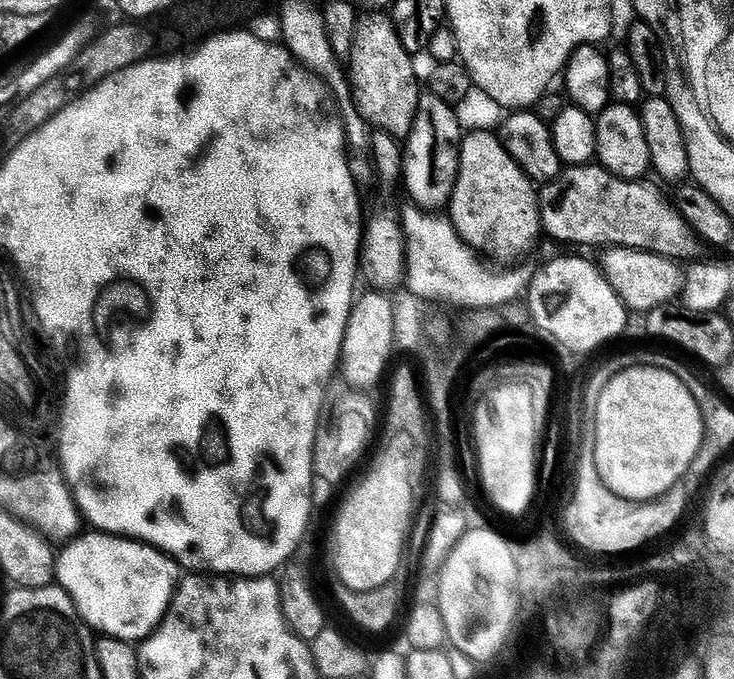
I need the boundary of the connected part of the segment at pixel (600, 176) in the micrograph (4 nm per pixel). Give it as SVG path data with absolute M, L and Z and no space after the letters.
M572 166L559 178L539 189L540 220L545 233L568 244L600 244L614 248L636 248L639 252L653 252L677 262L692 262L702 249L702 241L688 225L683 212L672 204L652 184L643 179L623 180L599 166Z

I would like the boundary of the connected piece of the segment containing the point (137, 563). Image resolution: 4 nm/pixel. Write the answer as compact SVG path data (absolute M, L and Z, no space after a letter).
M99 530L91 534L93 536L84 534L71 541L57 555L55 579L59 587L67 592L82 619L97 633L129 642L147 640L172 605L172 596L178 587L176 561L132 538Z

